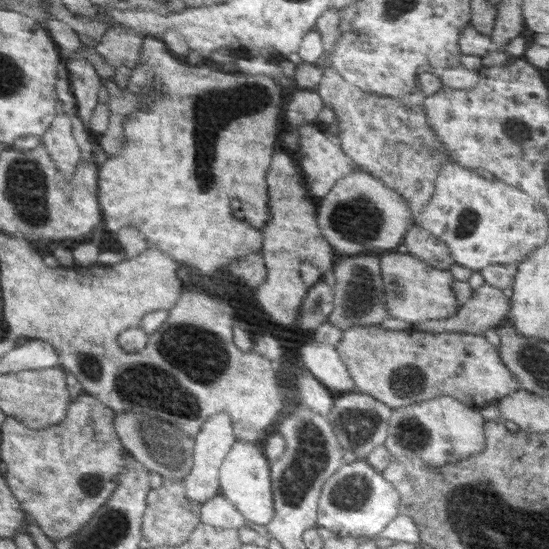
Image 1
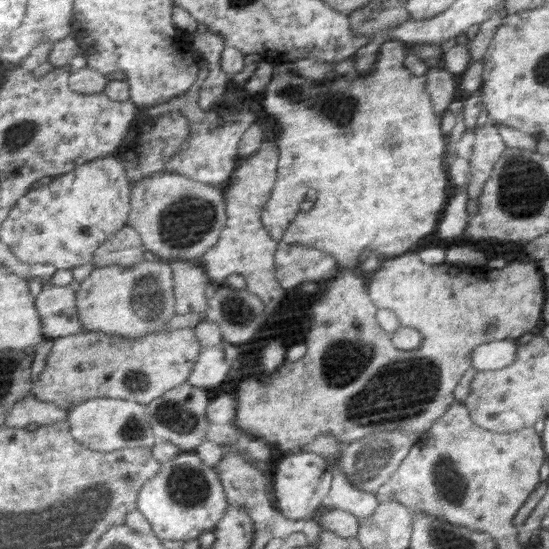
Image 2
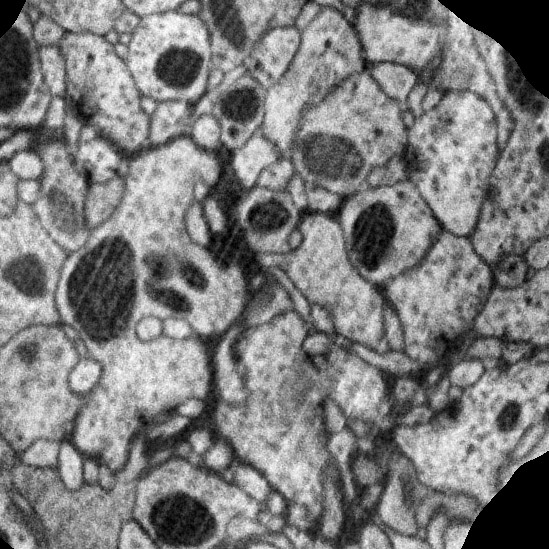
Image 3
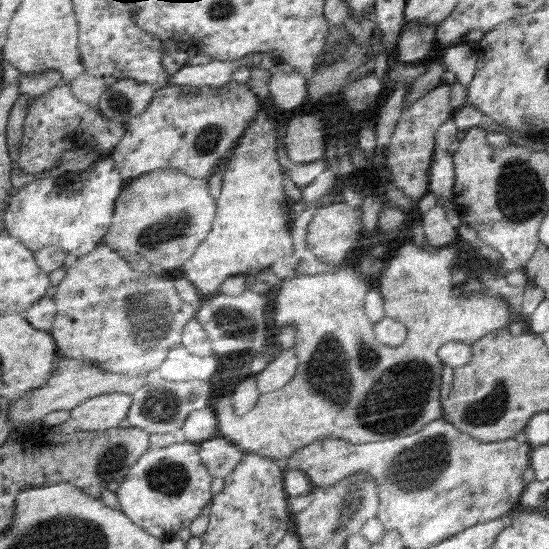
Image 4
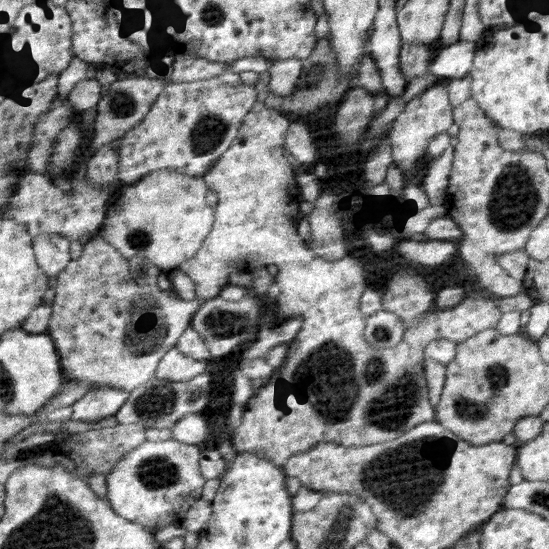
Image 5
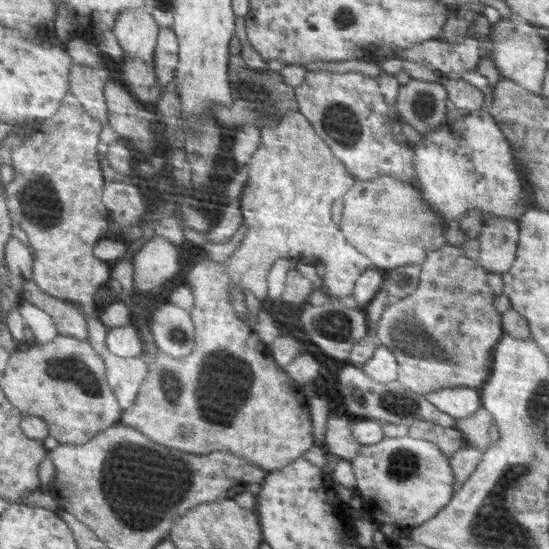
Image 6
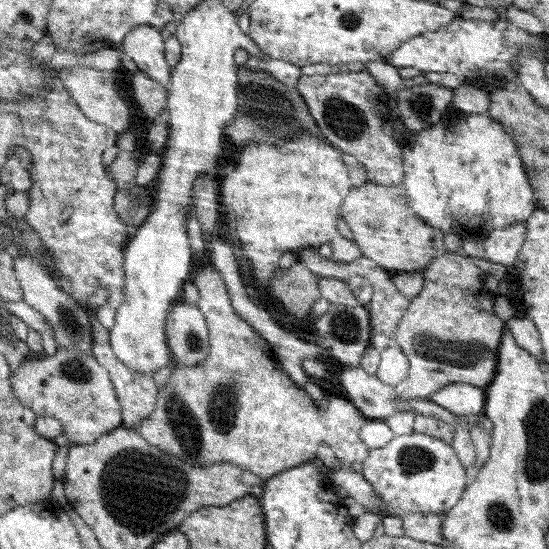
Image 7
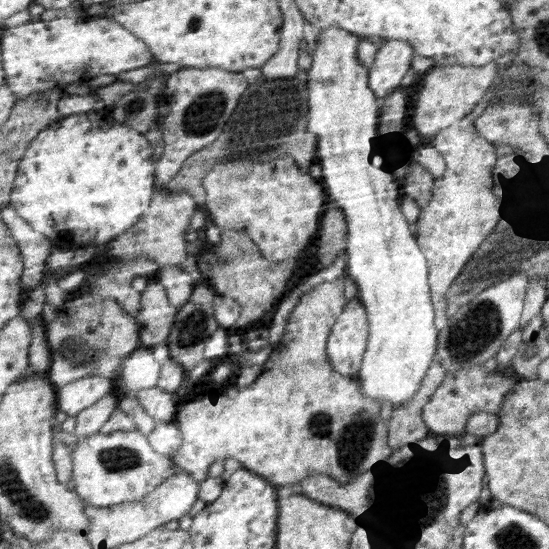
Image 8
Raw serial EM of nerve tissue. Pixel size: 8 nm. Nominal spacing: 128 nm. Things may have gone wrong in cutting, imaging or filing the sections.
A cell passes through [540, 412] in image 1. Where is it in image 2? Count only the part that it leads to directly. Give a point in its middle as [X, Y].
[31, 410]

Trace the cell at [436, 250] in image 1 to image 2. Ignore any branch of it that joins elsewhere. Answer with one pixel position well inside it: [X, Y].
[126, 249]

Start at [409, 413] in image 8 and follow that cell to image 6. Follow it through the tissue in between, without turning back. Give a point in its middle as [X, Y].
[55, 197]

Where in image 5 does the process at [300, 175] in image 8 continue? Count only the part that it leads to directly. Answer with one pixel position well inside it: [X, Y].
[335, 388]

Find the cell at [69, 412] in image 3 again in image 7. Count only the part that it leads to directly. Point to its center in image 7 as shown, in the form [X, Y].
[71, 386]

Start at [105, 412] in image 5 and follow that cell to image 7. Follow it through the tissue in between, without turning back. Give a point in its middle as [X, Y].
[458, 399]

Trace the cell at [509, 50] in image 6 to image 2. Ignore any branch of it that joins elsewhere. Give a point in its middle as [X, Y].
[51, 14]

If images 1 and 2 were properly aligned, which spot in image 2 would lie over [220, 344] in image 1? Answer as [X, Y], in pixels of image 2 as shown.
[328, 344]

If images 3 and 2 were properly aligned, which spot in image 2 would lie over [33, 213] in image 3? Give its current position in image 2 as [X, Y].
[382, 499]

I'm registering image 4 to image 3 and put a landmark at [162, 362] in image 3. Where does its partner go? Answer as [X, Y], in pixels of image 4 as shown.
[414, 305]

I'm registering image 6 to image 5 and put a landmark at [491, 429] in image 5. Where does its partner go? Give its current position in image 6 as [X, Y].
[57, 429]

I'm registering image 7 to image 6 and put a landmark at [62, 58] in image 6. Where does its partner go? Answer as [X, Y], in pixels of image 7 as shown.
[62, 58]

